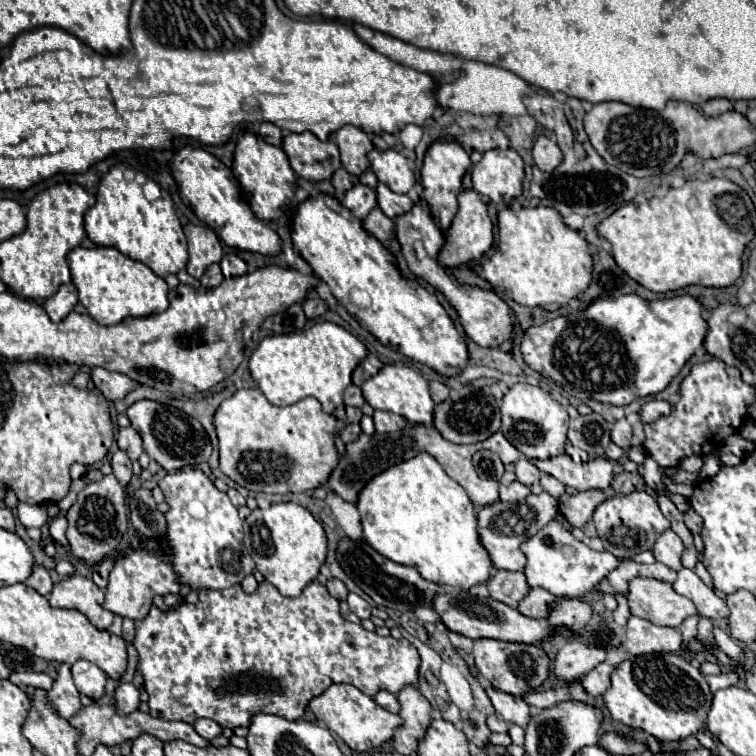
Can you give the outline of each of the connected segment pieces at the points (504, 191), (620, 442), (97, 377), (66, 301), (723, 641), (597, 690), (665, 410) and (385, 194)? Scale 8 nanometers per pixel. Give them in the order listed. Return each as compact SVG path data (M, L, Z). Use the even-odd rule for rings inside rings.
M493 148L473 166L473 188L489 202L511 202L523 192L523 160L507 148Z
M623 418L619 422L615 422L615 426L611 430L611 441L617 446L621 446L623 450L631 448L631 424Z
M93 368L91 378L107 400L121 400L133 390L133 382L119 372L109 372L105 368Z
M63 284L51 298L45 300L45 310L53 322L61 322L77 304L77 288L73 284Z
M715 626L715 640L717 640L719 648L721 648L723 652L727 652L727 656L739 656L741 648L739 648L721 628L717 628L717 626Z
M603 662L603 664L595 666L587 676L583 676L581 678L581 684L587 690L587 694L601 696L609 688L609 676L611 676L613 670L615 670L615 666Z
M651 400L651 402L643 404L643 408L641 408L641 420L643 422L655 422L667 414L671 414L671 404L665 400Z
M385 184L377 186L377 202L379 202L379 208L383 210L383 214L389 218L403 216L405 212L409 212L413 208L413 202L407 194L395 194Z

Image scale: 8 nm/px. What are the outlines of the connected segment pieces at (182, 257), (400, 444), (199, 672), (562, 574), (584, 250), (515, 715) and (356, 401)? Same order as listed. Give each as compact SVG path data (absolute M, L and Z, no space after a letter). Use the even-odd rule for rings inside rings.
M127 164L113 166L97 186L97 202L85 212L85 232L95 246L111 246L125 256L147 264L157 276L177 274L187 264L187 238L175 214L169 192L161 190L161 198L149 202L143 196L145 174L131 170Z
M417 424L413 428L407 428L403 432L395 432L395 434L373 434L373 436L367 436L367 434L361 434L357 440L345 444L345 454L339 456L339 464L335 466L335 470L331 472L329 480L327 480L327 488L337 494L339 498L343 498L345 502L351 502L351 504L357 504L357 498L359 498L359 492L365 488L365 484L375 478L377 474L385 472L387 468L399 464L399 462L405 462L409 458L413 458L415 454L419 452L427 452L431 454L441 466L443 470L455 480L459 482L473 504L479 504L479 506L487 506L487 504L493 504L499 500L499 482L491 482L491 480L479 480L475 478L475 472L473 472L473 466L471 466L471 456L479 450L479 448L485 448L485 450L491 450L495 452L503 464L511 464L519 458L519 452L515 446L511 446L507 442L505 436L497 436L497 438L489 438L487 442L483 444L453 444L449 440L445 440L435 428L427 428L423 424Z
M313 580L311 584L307 584L307 588L297 598L281 596L279 590L273 584L269 584L269 582L263 582L253 594L243 592L243 588L239 584L235 584L231 588L225 588L225 590L201 588L199 590L199 602L197 604L181 602L169 614L163 614L159 608L153 606L145 618L135 620L135 640L133 640L133 646L139 652L139 666L137 666L137 670L145 678L145 690L149 694L149 714L151 716L161 718L161 720L181 720L181 722L189 722L189 724L193 724L199 718L211 718L211 720L219 722L223 728L231 728L231 730L237 728L237 726L249 726L251 724L251 718L255 714L259 714L259 712L283 716L287 720L297 720L297 718L303 716L309 700L315 698L315 696L321 696L331 684L353 684L363 694L367 694L371 698L379 690L387 690L391 694L399 694L405 686L415 686L415 688L419 686L419 662L421 660L419 660L417 648L411 642L407 642L405 638L403 640L395 640L391 636L383 638L383 636L377 636L375 632L367 632L361 624L353 624L353 622L343 620L341 614L339 614L339 602L333 596L329 596L327 588L323 584L319 584L317 580ZM173 686L183 686L185 688L185 696L175 698L171 694L171 688Z
M551 520L551 524L547 524L543 530L539 530L537 536L523 542L521 550L527 556L527 582L531 586L541 586L559 598L585 596L603 576L607 576L607 572L611 572L611 568L619 566L619 560L615 556L611 556L609 552L591 550L589 546L573 538L573 534L567 532L555 520Z
M503 208L497 214L499 220L499 246L495 254L483 262L477 272L489 280L493 288L499 288L507 298L521 306L559 310L569 300L583 294L591 282L593 256L589 244L577 230L571 230L555 208Z
M493 686L485 688L489 700L493 702L495 706L495 712L507 720L507 722L513 722L513 724L519 724L519 726L527 726L529 722L529 706L527 702L521 698L521 696L513 696L513 694L507 694L507 692L501 692L501 690L495 690Z
M349 384L347 390L345 390L345 394L343 394L343 402L345 402L345 406L357 406L357 408L361 408L365 404L361 388L355 386L355 384Z

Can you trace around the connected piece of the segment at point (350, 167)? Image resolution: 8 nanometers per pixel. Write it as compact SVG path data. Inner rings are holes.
M341 126L335 132L335 142L339 146L341 152L341 164L349 174L363 174L365 170L369 170L369 160L367 160L367 152L373 148L369 136L355 126Z

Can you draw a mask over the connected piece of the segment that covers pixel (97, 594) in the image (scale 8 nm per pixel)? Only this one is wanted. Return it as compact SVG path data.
M75 574L53 586L49 602L53 608L79 610L95 628L107 630L113 622L113 614L103 608L103 596L103 590L99 590L91 578Z

